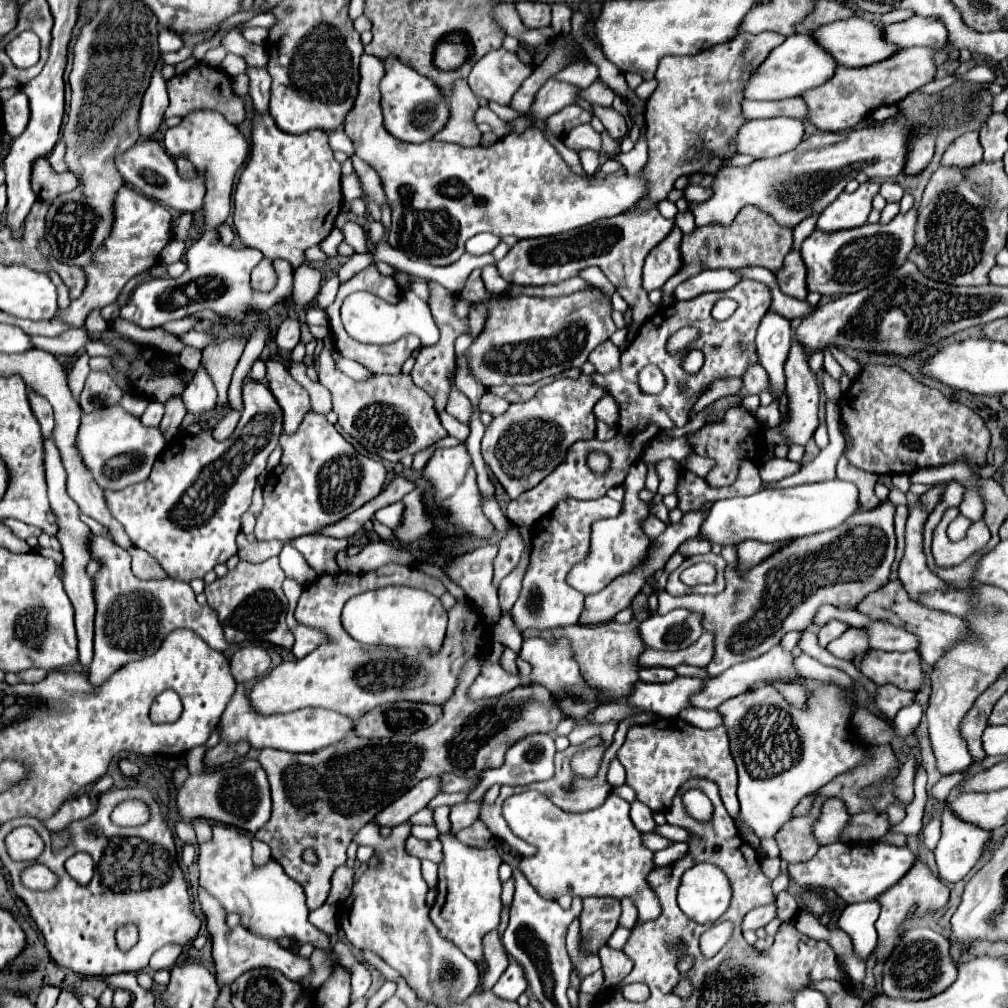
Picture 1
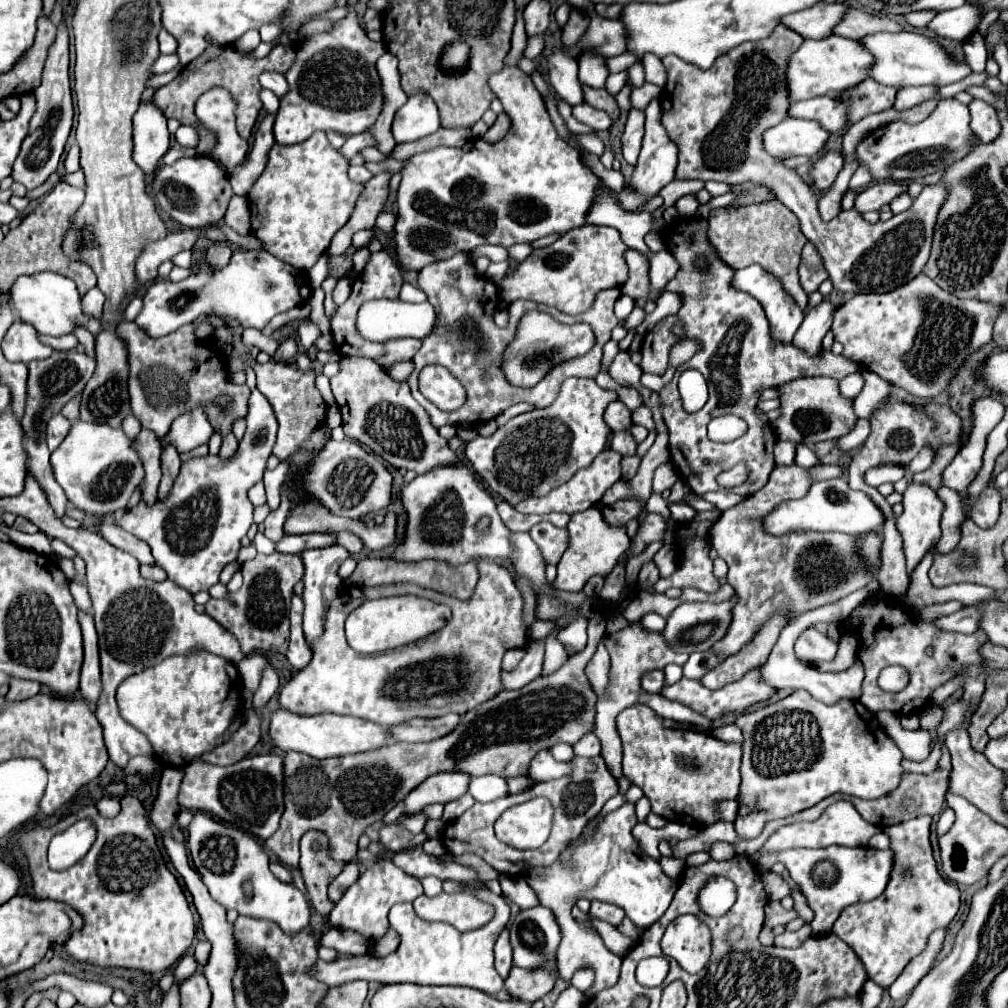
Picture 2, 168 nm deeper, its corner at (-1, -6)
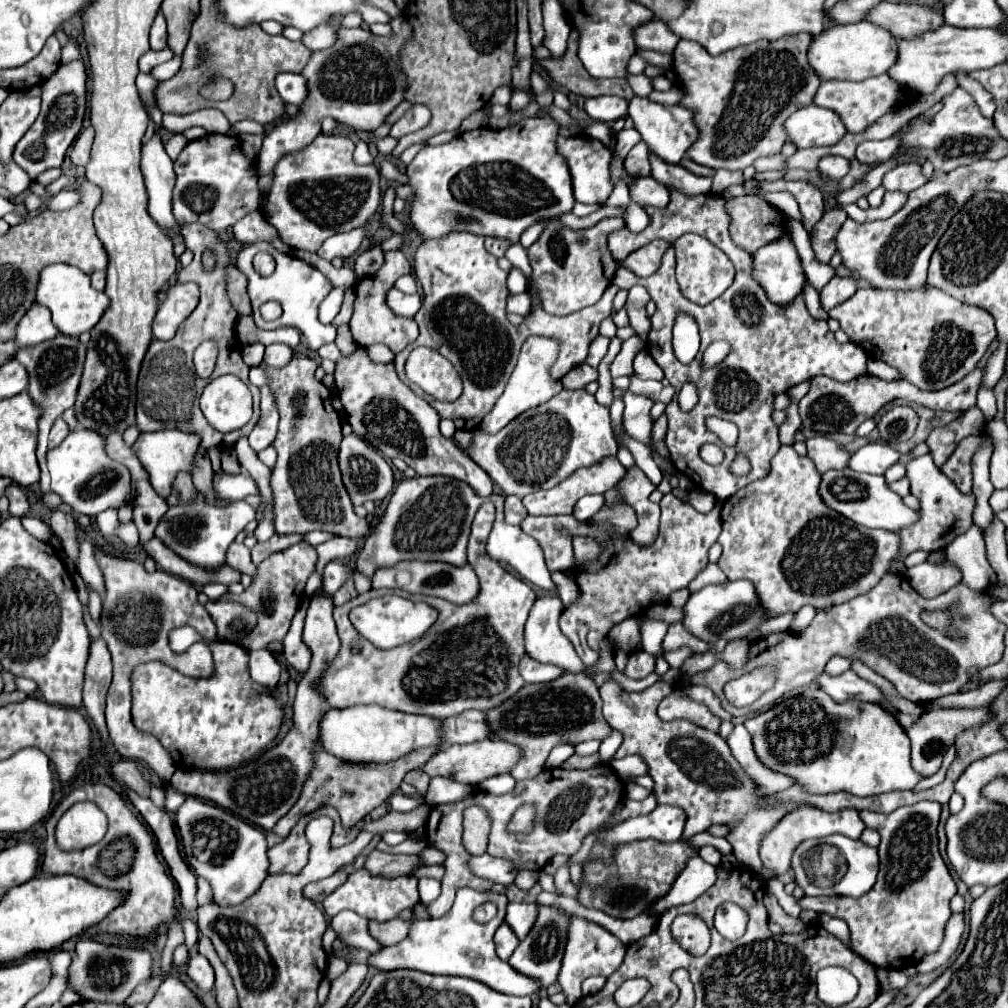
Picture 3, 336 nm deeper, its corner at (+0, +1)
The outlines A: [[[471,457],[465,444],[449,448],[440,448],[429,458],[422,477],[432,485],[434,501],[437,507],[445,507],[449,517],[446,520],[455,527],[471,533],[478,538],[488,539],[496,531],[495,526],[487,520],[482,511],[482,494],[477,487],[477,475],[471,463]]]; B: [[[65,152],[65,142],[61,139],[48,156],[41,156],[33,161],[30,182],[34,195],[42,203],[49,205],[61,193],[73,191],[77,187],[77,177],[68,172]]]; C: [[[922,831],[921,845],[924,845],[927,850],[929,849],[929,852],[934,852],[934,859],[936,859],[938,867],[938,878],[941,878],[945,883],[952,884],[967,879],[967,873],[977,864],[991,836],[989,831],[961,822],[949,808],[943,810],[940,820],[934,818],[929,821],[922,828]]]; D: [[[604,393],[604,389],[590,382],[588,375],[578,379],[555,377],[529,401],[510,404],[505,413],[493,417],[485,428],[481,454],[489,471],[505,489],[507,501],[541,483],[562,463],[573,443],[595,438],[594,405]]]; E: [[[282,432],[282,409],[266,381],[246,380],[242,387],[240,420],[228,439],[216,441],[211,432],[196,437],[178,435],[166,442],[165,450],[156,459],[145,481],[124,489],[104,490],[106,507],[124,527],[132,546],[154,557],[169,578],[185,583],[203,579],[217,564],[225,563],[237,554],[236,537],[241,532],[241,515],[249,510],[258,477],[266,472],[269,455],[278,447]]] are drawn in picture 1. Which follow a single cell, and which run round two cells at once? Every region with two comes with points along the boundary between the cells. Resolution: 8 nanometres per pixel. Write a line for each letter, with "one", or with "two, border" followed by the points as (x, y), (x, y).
A: one
B: two, border (46, 157), (48, 164), (55, 171), (67, 171)
C: two, border (941, 820), (940, 835), (934, 846), (934, 851)
D: one
E: one

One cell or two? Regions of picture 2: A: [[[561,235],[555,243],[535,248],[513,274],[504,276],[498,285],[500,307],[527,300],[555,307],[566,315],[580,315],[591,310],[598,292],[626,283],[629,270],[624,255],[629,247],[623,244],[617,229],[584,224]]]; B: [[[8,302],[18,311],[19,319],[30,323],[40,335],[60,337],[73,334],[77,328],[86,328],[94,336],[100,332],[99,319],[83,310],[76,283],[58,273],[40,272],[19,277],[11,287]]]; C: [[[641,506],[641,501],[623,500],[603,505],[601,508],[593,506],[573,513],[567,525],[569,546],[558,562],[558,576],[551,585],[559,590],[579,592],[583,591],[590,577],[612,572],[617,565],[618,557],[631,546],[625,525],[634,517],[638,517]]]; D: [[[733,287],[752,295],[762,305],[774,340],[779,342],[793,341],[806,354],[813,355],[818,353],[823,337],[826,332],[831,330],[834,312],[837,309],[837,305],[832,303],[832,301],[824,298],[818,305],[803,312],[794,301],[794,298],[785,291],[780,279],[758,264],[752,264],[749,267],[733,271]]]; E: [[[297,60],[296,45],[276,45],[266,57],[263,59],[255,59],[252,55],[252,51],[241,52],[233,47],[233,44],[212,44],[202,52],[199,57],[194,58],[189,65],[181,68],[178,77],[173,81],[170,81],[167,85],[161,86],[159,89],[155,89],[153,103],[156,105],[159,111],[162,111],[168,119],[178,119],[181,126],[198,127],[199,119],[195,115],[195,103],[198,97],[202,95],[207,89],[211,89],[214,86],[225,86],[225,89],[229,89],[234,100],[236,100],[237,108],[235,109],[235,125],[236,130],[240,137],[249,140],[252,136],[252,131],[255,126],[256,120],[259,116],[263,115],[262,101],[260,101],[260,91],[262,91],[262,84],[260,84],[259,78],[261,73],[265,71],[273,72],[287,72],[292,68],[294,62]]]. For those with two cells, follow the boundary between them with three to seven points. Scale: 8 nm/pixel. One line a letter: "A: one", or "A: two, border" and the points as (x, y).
A: one
B: one
C: two, border (601, 508), (601, 514), (609, 524), (624, 527)
D: two, border (806, 312), (799, 327), (793, 334), (792, 340)
E: one

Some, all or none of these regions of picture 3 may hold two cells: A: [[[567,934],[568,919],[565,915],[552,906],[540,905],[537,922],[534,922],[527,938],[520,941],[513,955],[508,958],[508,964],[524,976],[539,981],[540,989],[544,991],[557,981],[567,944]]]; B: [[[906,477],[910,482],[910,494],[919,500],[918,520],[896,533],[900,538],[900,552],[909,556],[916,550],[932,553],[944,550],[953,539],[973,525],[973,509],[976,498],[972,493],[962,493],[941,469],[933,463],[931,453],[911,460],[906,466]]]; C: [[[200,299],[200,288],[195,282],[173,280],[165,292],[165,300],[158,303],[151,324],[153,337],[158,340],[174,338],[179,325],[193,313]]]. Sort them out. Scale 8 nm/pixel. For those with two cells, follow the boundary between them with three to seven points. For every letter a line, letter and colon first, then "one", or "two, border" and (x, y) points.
A: one
B: one
C: one

